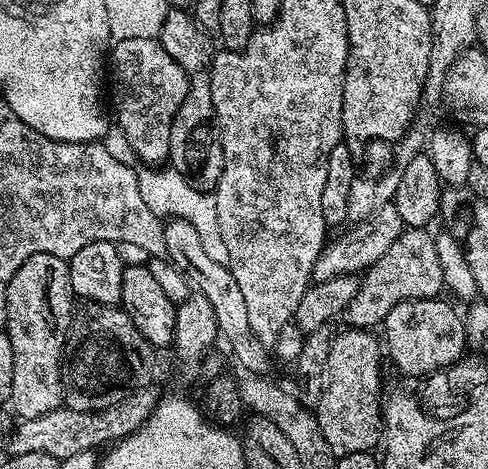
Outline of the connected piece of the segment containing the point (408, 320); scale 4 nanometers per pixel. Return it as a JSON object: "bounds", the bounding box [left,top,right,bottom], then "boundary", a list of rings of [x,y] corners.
{"bounds":[382,297,465,379],"boundary":[[[443,297],[411,298],[402,304],[394,304],[382,323],[382,342],[386,354],[408,378],[427,379],[453,366],[459,358],[465,357],[465,319],[461,311],[451,306],[451,301],[443,302]]]}

